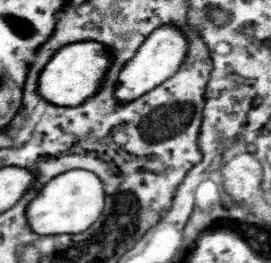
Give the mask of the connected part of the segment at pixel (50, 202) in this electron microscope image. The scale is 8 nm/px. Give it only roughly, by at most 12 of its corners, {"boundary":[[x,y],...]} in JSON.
{"boundary":[[87,170],[49,180],[27,206],[37,234],[81,234],[101,216]]}

